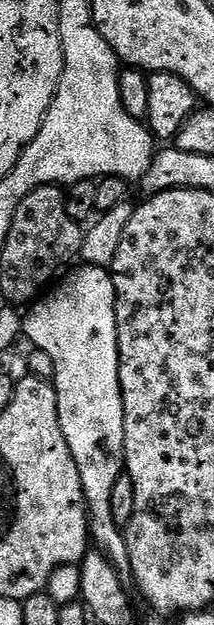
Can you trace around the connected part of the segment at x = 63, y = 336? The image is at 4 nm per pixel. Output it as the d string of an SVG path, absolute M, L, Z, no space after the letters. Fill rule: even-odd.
M87 263L82 267L84 269L72 268L63 282L60 280L54 288L44 292L26 310L23 319L23 337L31 340L35 344L32 346L38 352L49 355L49 359L53 359L55 368L53 384L57 395L61 431L65 435L65 443L69 443L73 463L77 463L77 475L81 475L81 487L87 500L90 540L98 552L104 553L111 560L118 573L127 575L131 572L127 539L124 530L119 529L117 523L113 523L113 507L109 507L113 499L113 486L125 473L123 460L125 415L123 414L123 392L119 382L115 288L110 272L102 264Z

